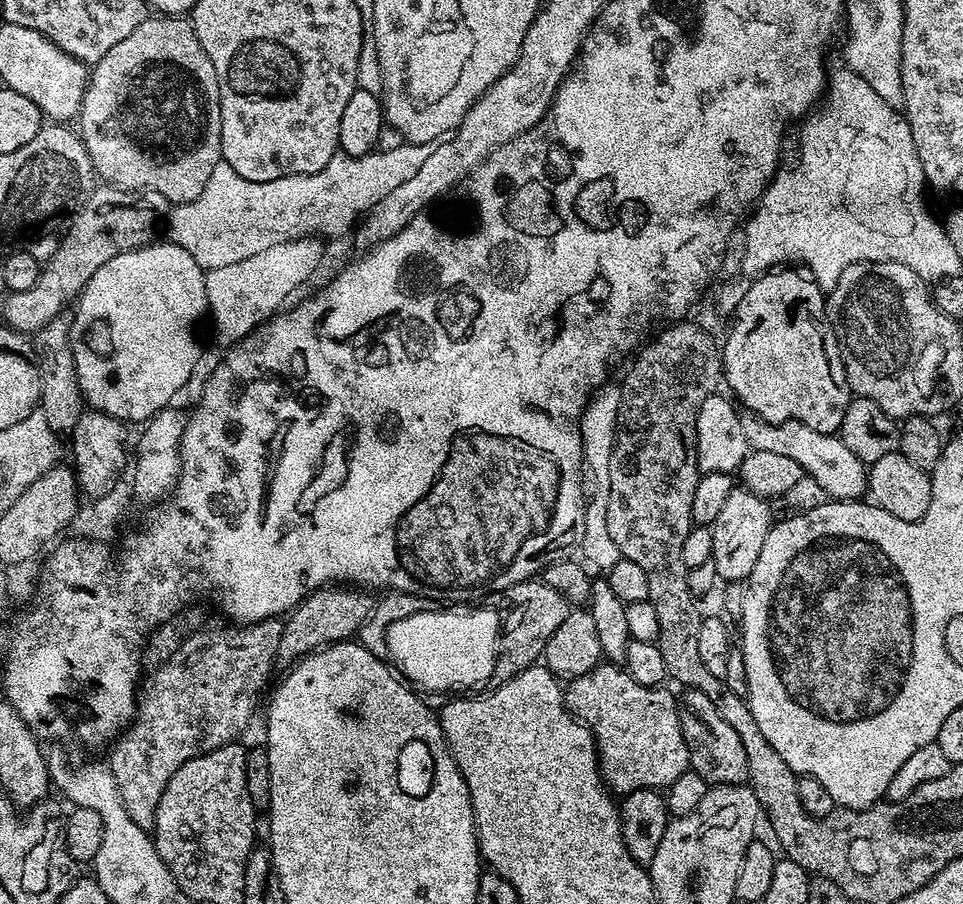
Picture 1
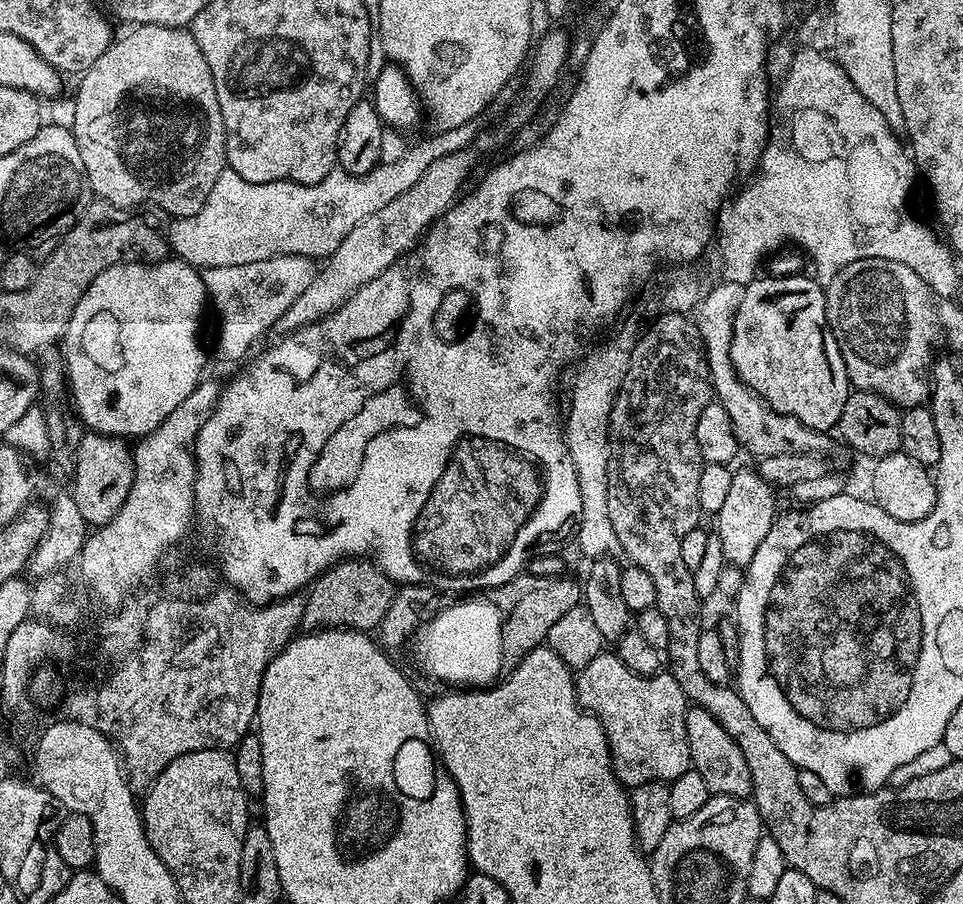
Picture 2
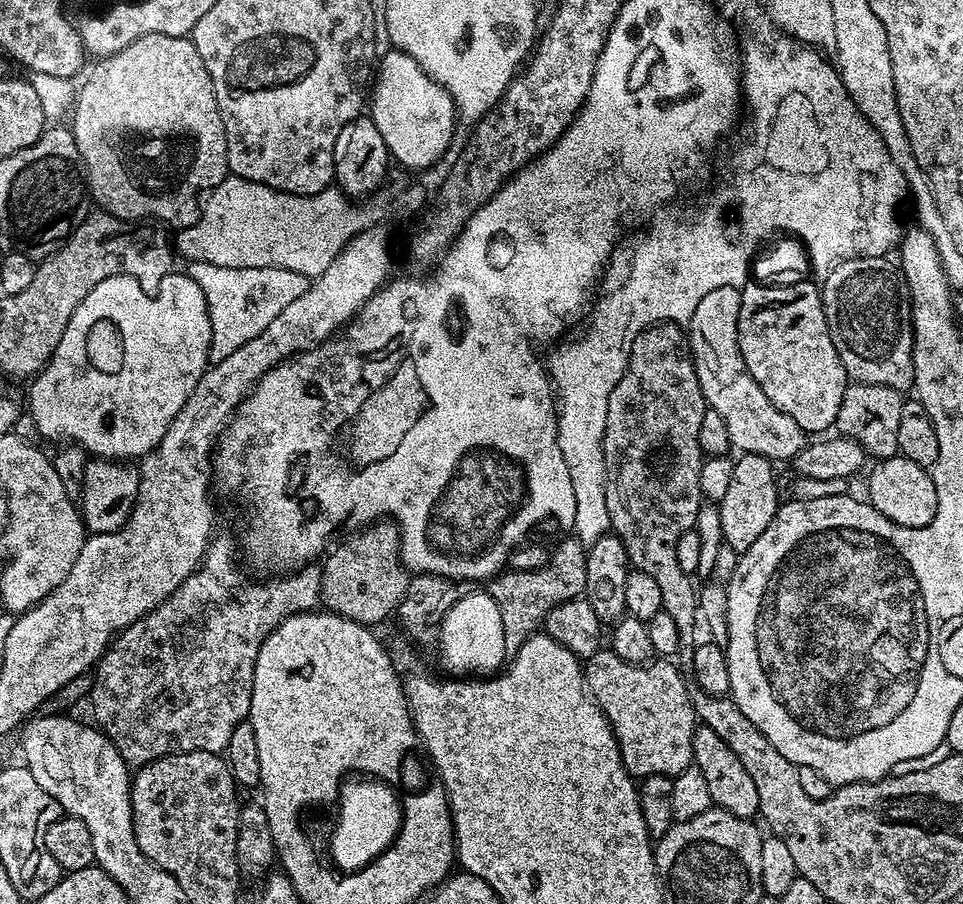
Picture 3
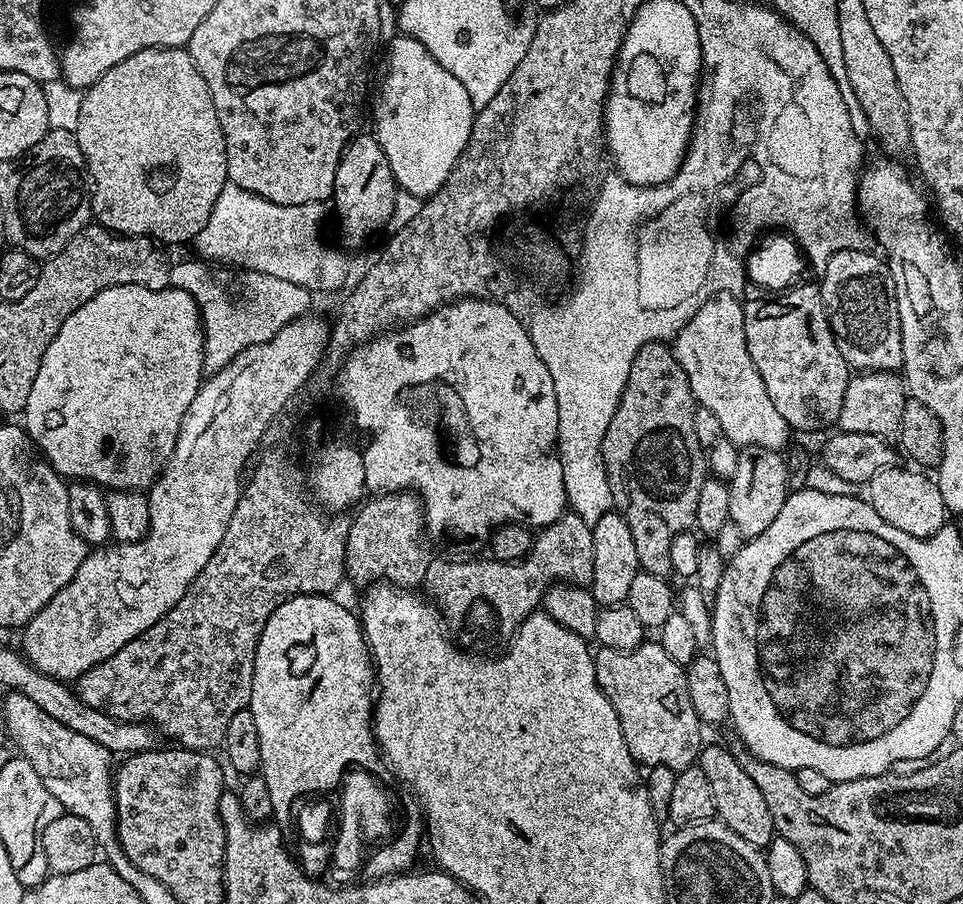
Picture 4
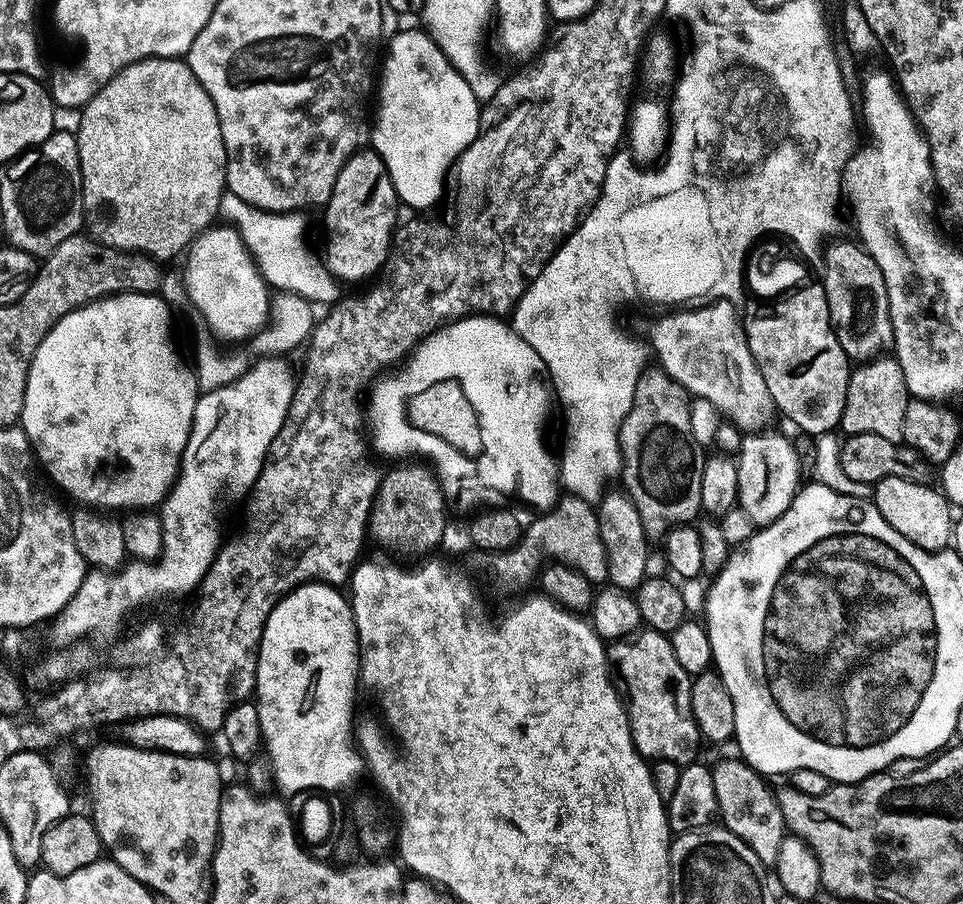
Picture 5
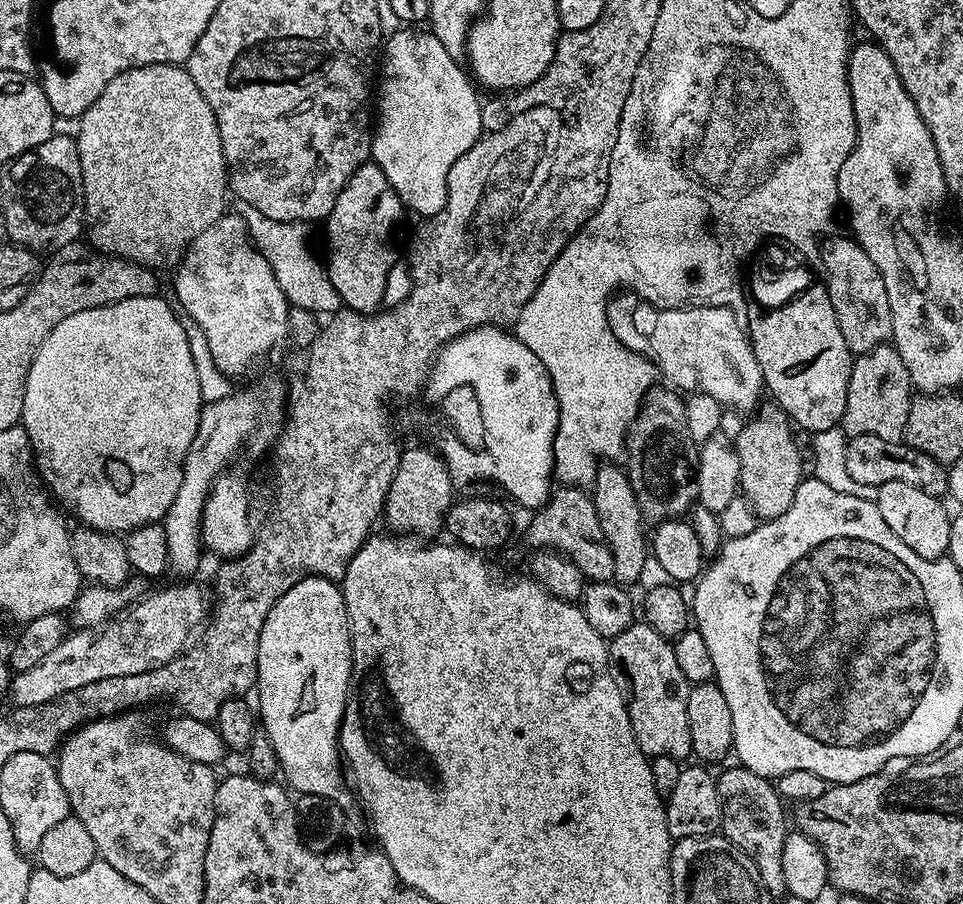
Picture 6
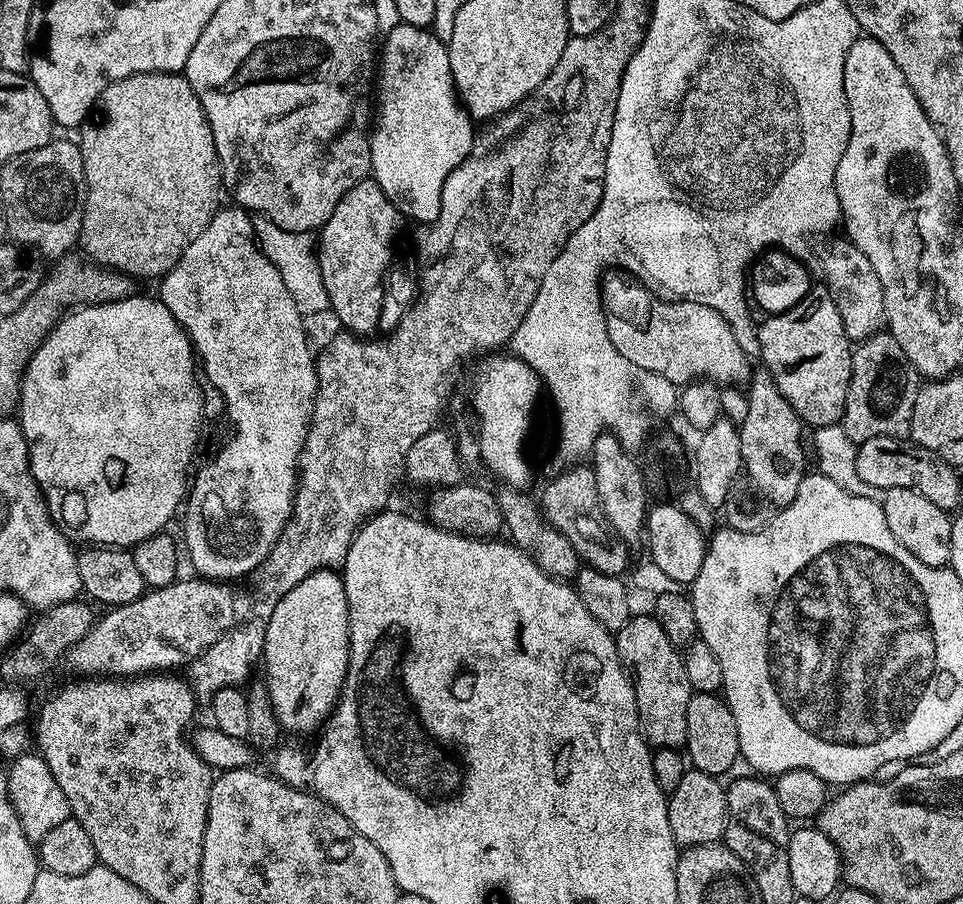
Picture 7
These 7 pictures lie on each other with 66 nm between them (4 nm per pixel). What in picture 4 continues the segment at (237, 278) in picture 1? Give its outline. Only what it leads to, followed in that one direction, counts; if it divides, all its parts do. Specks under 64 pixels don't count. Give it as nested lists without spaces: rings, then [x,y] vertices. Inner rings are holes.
[[[196,258],[172,264],[169,285],[190,293],[196,301],[202,323],[202,351],[204,354],[204,372],[220,372],[234,358],[252,345],[272,340],[282,326],[309,313],[312,300],[311,292],[286,279],[261,272],[248,272],[242,284],[246,292],[244,304],[234,304],[224,292],[217,280],[208,270],[209,265]]]

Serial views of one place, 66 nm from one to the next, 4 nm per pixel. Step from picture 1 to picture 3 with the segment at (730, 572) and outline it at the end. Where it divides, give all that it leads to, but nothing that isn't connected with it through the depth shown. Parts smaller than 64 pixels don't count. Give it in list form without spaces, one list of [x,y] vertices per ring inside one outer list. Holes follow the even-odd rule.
[[[741,455],[735,461],[730,474],[730,486],[726,496],[718,502],[722,518],[723,543],[742,553],[772,524],[782,497],[776,493],[776,476],[772,473],[773,461],[764,456]]]

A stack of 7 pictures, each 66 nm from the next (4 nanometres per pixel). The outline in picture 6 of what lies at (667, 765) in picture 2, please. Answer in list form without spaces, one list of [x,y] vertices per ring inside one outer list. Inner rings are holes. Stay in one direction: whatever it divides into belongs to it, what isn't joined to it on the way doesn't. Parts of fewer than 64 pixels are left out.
[[[633,622],[608,644],[611,663],[624,671],[626,703],[634,738],[644,755],[669,756],[684,762],[692,756],[692,734],[688,717],[689,683],[674,658],[672,640],[650,625]]]

